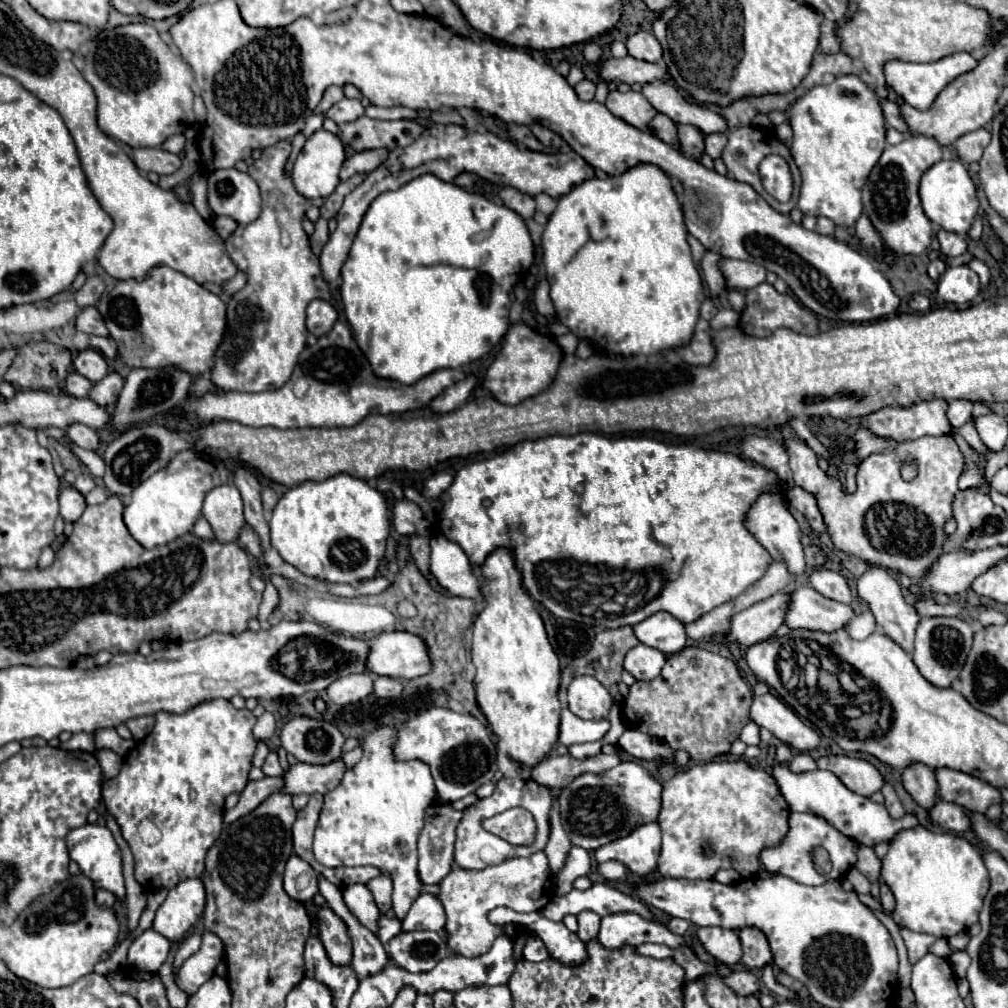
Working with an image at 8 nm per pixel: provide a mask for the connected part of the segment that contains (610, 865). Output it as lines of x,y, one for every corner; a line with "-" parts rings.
607,861
607,863
597,865
597,873
605,881
623,881
627,877
627,867
619,861

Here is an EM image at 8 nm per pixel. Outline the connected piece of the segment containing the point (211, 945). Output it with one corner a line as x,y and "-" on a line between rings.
203,933
201,949
183,963
179,975
175,977
179,989
185,991
187,995
193,995
207,979
211,979
221,959
223,959
221,939
213,933

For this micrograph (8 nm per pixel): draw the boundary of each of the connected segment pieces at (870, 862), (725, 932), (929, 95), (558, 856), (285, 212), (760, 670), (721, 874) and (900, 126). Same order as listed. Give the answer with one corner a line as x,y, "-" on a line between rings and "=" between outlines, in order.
857,845
857,863
855,867
867,877
867,879
879,879
881,875
881,859
873,853
867,845
=
699,927
697,941
709,955
725,965
735,965
741,961
741,943
737,931
723,927
=
953,53
949,57
943,57
935,63
905,63
905,61
889,61
885,65
885,77
887,77
887,85
903,97
905,103
913,105
915,109
929,109
935,101
935,97
959,75
971,71
977,67
977,61
969,55
969,53
=
553,787
551,789
551,797
553,797
553,809
551,809
551,837
549,837
549,843
545,847
545,855
549,859
549,867
553,873
557,873
563,863
565,863
565,857
571,849
571,841
569,841
569,835
565,833
565,829
561,827
561,819
559,819
559,803
557,803
557,797
561,795
561,787
=
279,141
273,147
267,147
259,159
249,165
249,175
259,183
261,197
263,197
263,211
261,215
247,225
237,225
237,229
229,235
227,253
239,267
239,271
247,273
247,285
231,297
227,303
227,331
221,347
215,355
215,367
211,371
211,381
221,389
239,389
247,393
261,393
267,389
281,387
289,377
297,363
299,353
305,347
305,309
309,301
317,297
331,297
329,285
321,275
321,265
317,255
309,247
309,237
303,231
301,219
305,211
313,205
311,199
299,195
293,187
291,173
285,171
285,163
291,153
289,141
=
775,637
775,639
755,643
755,645
749,647
745,659
747,659
749,669
755,673
755,677
759,681
773,687
787,705
791,705
801,717
807,717
807,709
785,689
785,685
781,683
779,671
777,671
777,655
779,655
779,649
781,649
783,641
785,641
785,637
783,639
=
721,869
715,874
714,879
725,885
730,885
739,881
741,876
733,869
=
879,99
879,103
881,103
881,109
883,109
885,123
891,125
891,127
895,127
897,131
901,131
901,133
907,137
909,131
907,131
907,125
905,125
905,121
903,121
903,117
901,117
901,111
899,111
897,103
893,103
893,101
889,101
889,99

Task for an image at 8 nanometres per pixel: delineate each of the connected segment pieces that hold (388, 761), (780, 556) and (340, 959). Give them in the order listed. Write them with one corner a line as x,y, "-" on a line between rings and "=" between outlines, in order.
379,727
363,739
361,761
345,771
339,787
325,795
313,839
313,855
325,867
373,865
393,879
393,911
403,919
419,897
423,883
417,873
417,837
423,815
435,803
437,791
423,761
395,761
395,727
=
769,491
763,493
755,505
749,509
747,513
747,529
757,537
757,541
771,553
771,557
775,561
783,561
787,563
787,569
791,575
801,577
805,573
805,553
803,553
803,545
801,545
801,529
797,525
797,521
793,519
793,515
789,513
783,493
781,491
=
323,907
319,911
319,937
333,963
337,965
351,963
353,943
351,943
351,937
347,935
347,925
329,907

